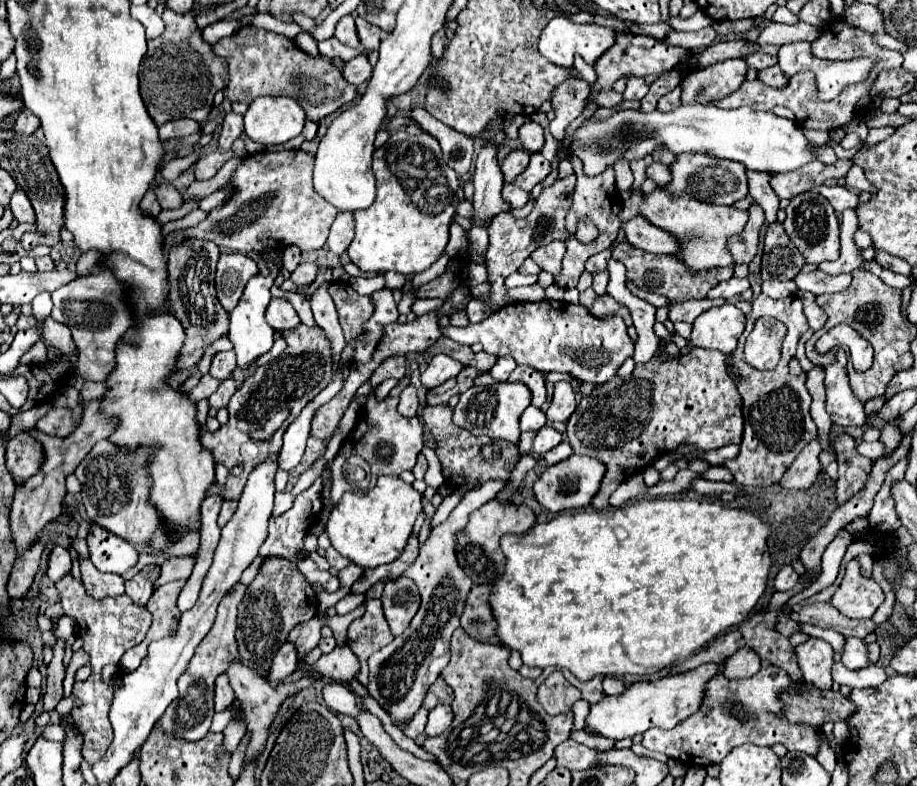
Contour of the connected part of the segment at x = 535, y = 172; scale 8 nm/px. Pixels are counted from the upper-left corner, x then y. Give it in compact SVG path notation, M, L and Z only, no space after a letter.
M533 153L529 167L515 179L515 185L521 187L521 189L525 189L525 191L531 191L549 173L551 173L551 163L541 153Z

